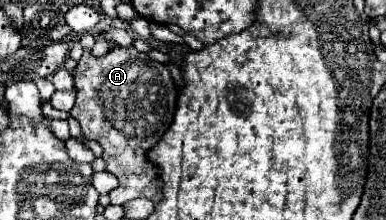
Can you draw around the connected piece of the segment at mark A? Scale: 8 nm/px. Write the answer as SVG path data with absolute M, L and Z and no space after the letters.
M116 46L102 58L90 56L86 50L74 70L74 82L76 82L76 104L70 110L70 114L80 122L82 134L88 140L96 140L104 148L104 162L106 162L106 172L114 174L118 178L118 188L114 188L108 196L112 204L124 204L134 198L148 198L152 202L158 202L162 196L160 192L160 178L158 170L152 166L152 162L146 160L146 150L152 148L162 134L168 130L172 124L174 116L174 106L176 106L176 86L174 80L168 72L168 68L160 62L150 60L144 52L138 52L134 46Z

